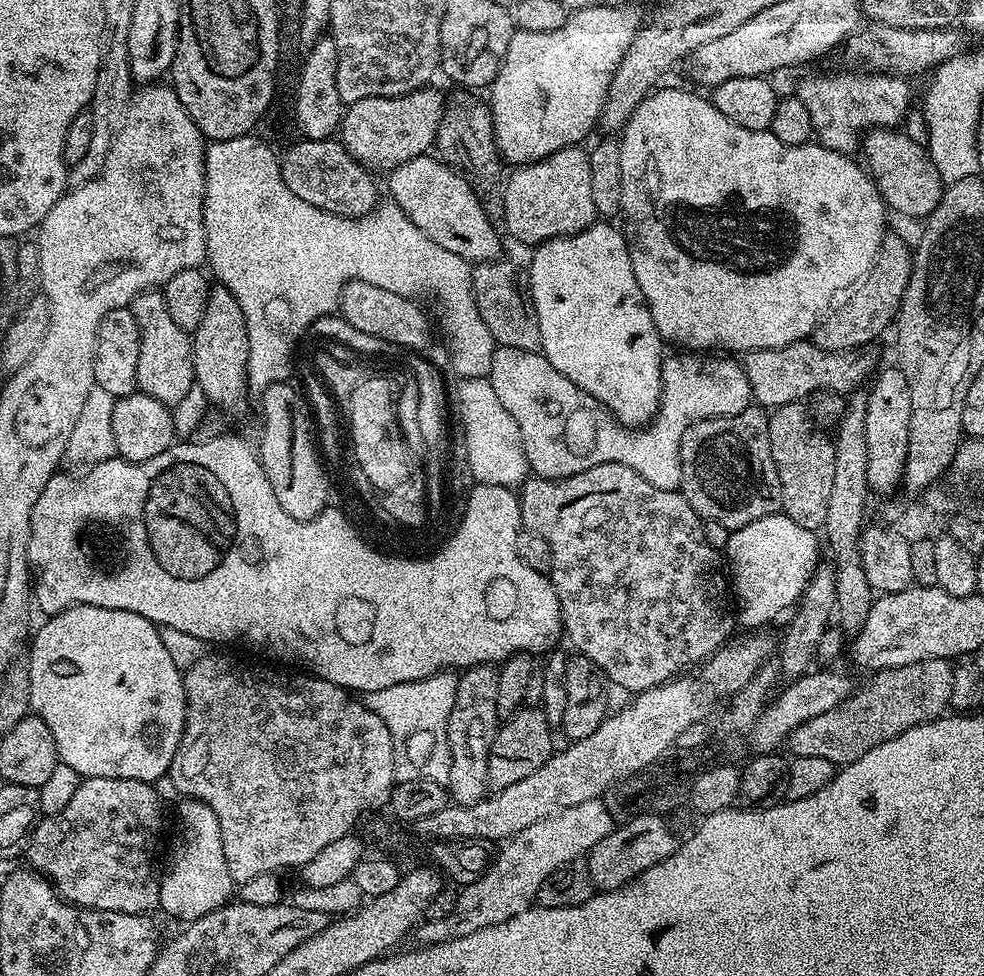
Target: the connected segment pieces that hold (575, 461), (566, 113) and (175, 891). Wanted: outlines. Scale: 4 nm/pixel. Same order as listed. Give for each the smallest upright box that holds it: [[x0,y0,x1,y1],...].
[[487,347,753,491],[490,8,642,166],[160,798,234,922]]

